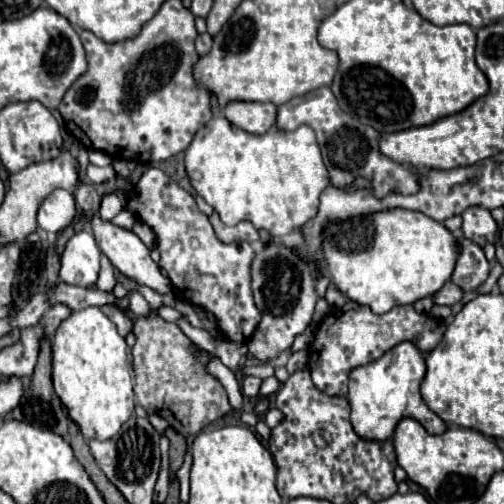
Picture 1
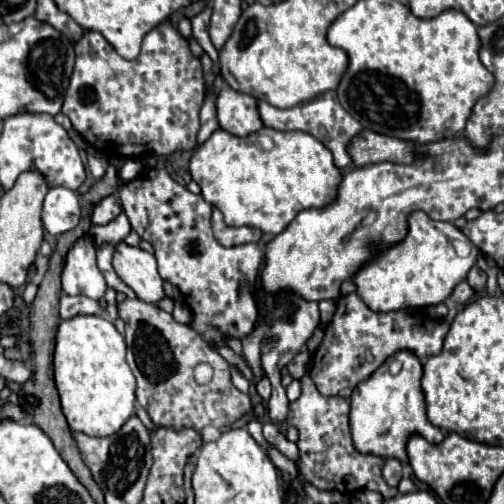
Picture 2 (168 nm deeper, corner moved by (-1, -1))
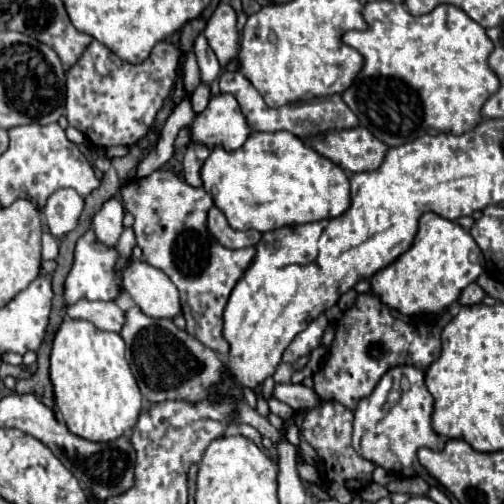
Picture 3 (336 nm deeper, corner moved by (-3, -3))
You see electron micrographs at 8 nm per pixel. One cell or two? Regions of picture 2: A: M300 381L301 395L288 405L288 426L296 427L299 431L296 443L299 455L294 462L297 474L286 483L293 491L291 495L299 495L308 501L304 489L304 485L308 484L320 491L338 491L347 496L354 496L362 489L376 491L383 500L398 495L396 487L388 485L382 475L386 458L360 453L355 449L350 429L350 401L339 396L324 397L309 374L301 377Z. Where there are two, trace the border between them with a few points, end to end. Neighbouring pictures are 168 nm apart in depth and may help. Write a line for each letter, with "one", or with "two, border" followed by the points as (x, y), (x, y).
A: one

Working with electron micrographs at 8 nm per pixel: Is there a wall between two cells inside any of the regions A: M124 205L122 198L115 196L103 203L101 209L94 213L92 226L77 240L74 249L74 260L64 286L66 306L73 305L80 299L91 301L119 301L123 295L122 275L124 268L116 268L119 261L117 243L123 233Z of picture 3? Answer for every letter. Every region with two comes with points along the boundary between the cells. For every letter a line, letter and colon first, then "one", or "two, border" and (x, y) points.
A: two, border (91, 226), (94, 235), (101, 242), (115, 247)

